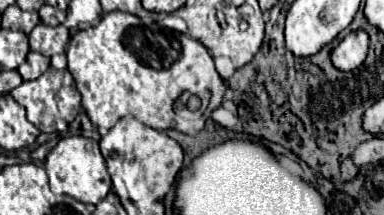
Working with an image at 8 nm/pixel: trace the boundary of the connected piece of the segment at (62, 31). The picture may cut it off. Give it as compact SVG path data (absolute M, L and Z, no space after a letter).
M38 24L32 32L30 32L30 50L40 52L44 56L54 56L54 54L62 54L66 50L68 44L68 28L66 26L46 26L46 24Z

